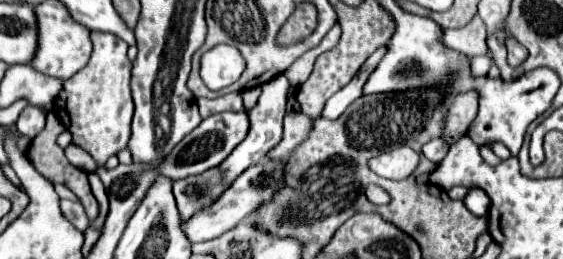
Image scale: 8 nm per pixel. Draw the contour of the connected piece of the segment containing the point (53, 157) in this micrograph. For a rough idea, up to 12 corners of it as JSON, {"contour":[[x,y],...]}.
{"contour":[[50,111],[44,131],[32,141],[40,173],[62,183],[84,205],[88,219],[98,215],[88,173],[66,159],[56,143],[64,131]]}

